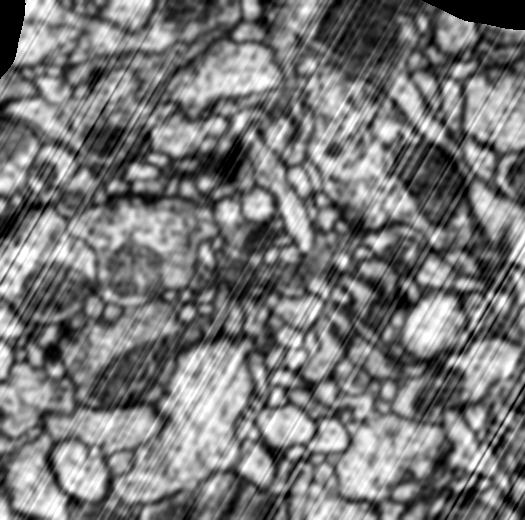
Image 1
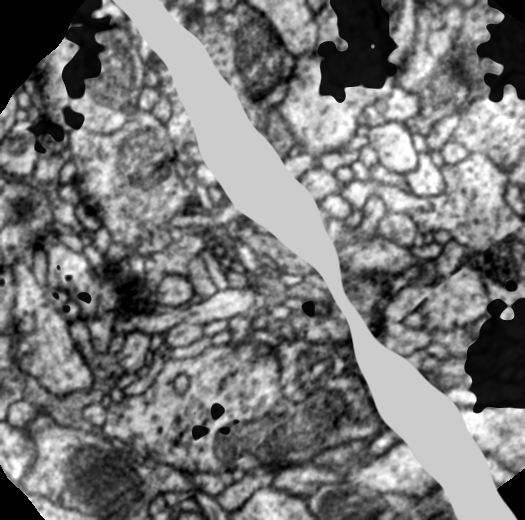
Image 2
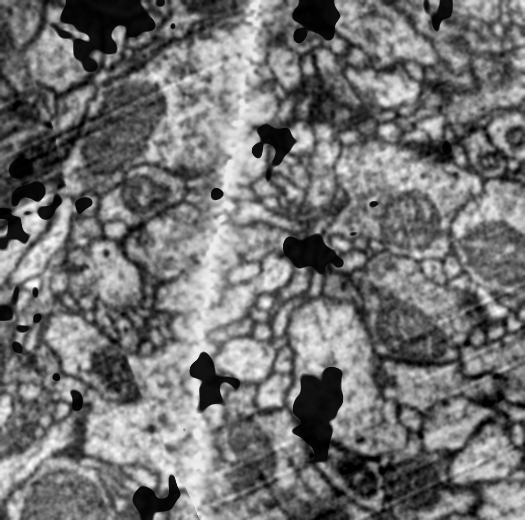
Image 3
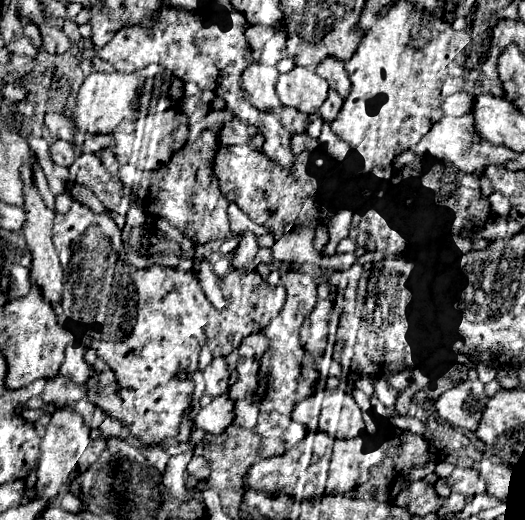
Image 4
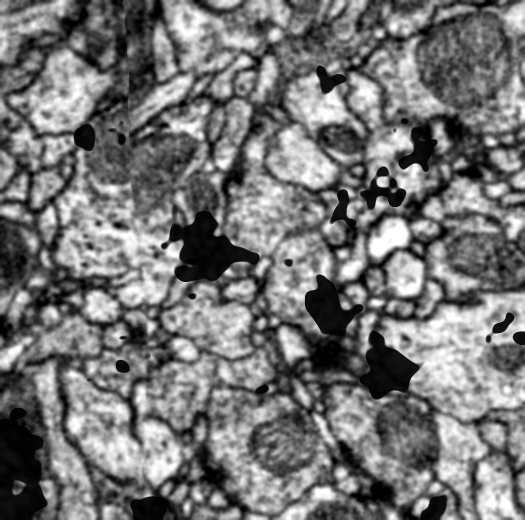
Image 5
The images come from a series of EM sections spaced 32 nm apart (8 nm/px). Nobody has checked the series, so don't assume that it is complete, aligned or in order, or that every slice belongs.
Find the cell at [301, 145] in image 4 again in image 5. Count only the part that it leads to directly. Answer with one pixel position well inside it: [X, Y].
[357, 291]

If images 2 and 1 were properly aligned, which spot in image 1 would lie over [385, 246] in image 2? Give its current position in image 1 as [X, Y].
[354, 359]

